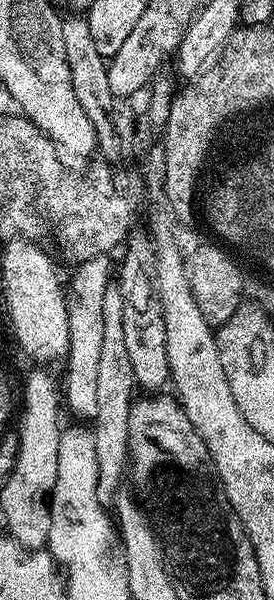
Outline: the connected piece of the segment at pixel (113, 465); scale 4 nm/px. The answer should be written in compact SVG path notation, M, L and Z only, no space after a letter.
M118 285L105 288L101 303L101 317L105 323L105 332L101 343L101 357L97 371L97 416L93 419L93 433L97 448L97 496L104 504L114 503L120 493L119 481L124 481L129 466L127 457L127 436L129 430L129 412L133 393L137 390L133 367L124 343L124 307Z

